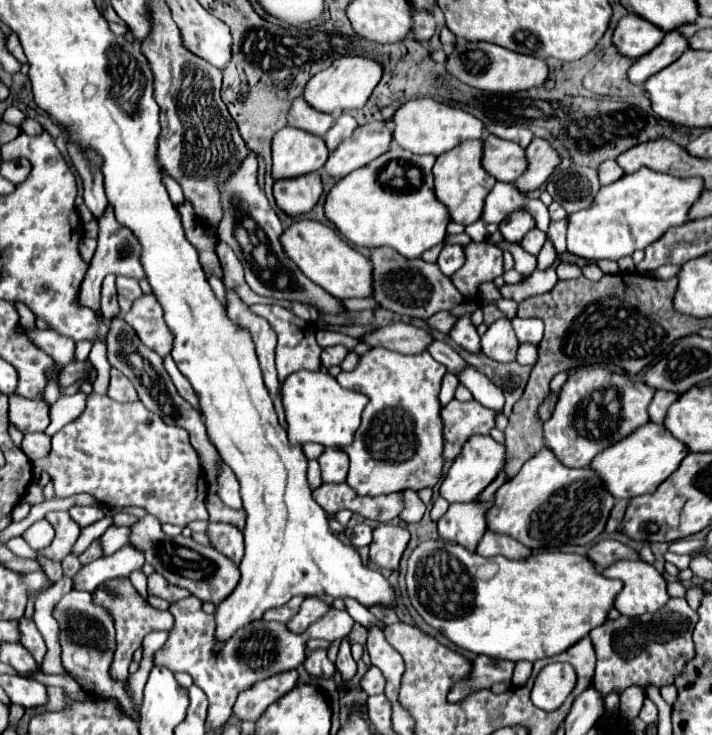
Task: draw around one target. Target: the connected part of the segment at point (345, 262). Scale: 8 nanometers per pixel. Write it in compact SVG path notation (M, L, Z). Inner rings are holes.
M296 220L282 236L280 244L292 262L318 286L328 290L334 298L370 298L372 294L372 264L366 256L348 246L330 226L318 220Z

